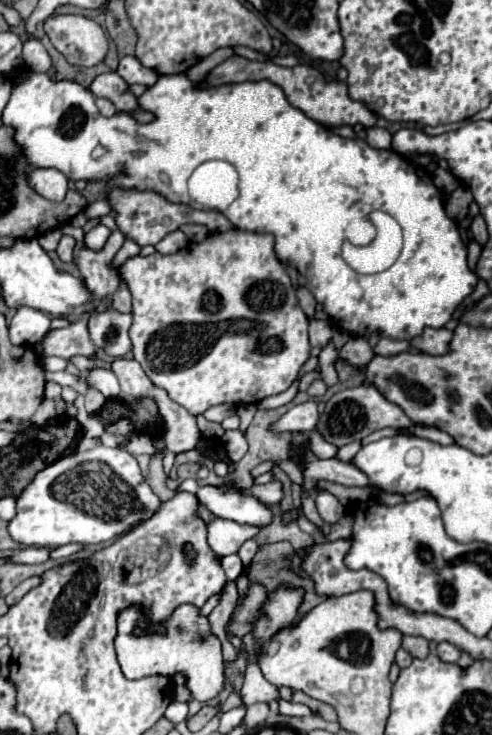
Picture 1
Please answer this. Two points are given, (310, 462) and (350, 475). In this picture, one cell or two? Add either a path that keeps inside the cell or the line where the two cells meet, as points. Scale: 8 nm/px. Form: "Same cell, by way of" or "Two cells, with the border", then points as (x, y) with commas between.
Same cell, by way of (330, 463)

